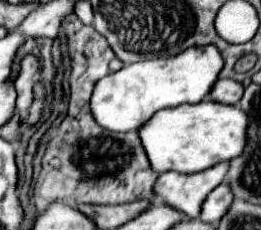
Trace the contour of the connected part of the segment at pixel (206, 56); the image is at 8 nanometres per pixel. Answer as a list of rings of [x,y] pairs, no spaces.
[[[215,45],[189,47],[175,57],[139,61],[125,65],[121,71],[103,77],[91,97],[91,113],[95,121],[109,131],[137,131],[161,109],[177,107],[181,103],[199,103],[213,89],[219,71],[223,69],[223,57]]]

